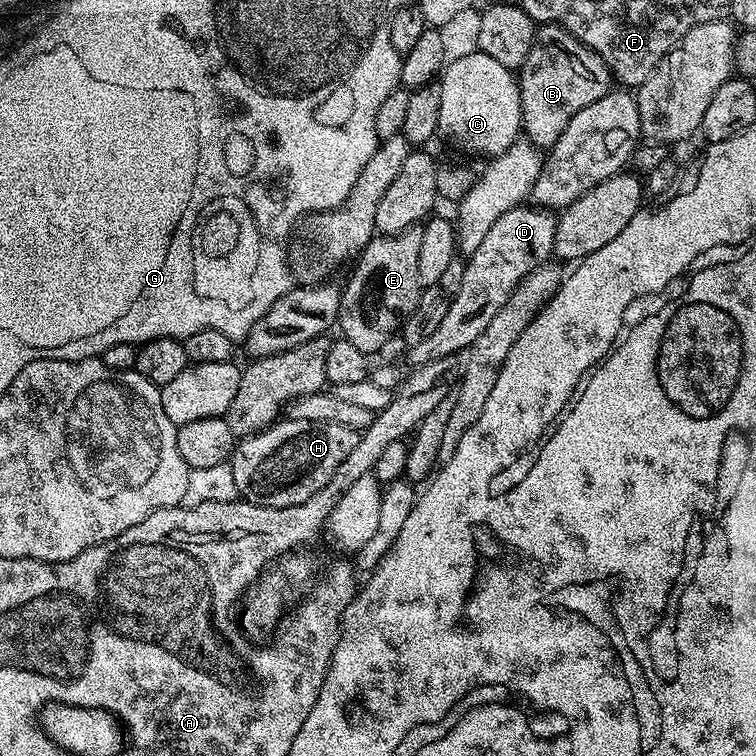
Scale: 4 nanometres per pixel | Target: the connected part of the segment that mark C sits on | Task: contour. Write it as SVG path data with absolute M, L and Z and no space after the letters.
M477 50L464 58L449 59L438 82L442 86L441 137L449 136L462 151L483 158L500 156L521 139L520 81L513 69Z

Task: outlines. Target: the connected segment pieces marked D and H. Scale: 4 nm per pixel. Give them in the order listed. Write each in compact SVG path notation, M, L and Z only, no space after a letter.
M521 206L506 210L486 238L474 250L472 256L463 261L464 269L458 278L456 296L449 303L442 326L434 330L423 342L409 345L403 358L407 367L420 368L428 362L449 359L454 353L463 353L490 326L494 314L506 306L510 294L524 281L533 268L547 264L553 259L556 246L557 217L549 209L539 206Z
M281 418L274 424L268 425L262 432L255 432L252 436L243 437L232 449L230 463L234 474L234 486L240 491L239 499L247 500L258 506L298 506L310 498L310 494L318 494L330 478L342 466L346 454L354 450L358 434L353 428L327 424L326 422L306 422L305 420L290 420Z

